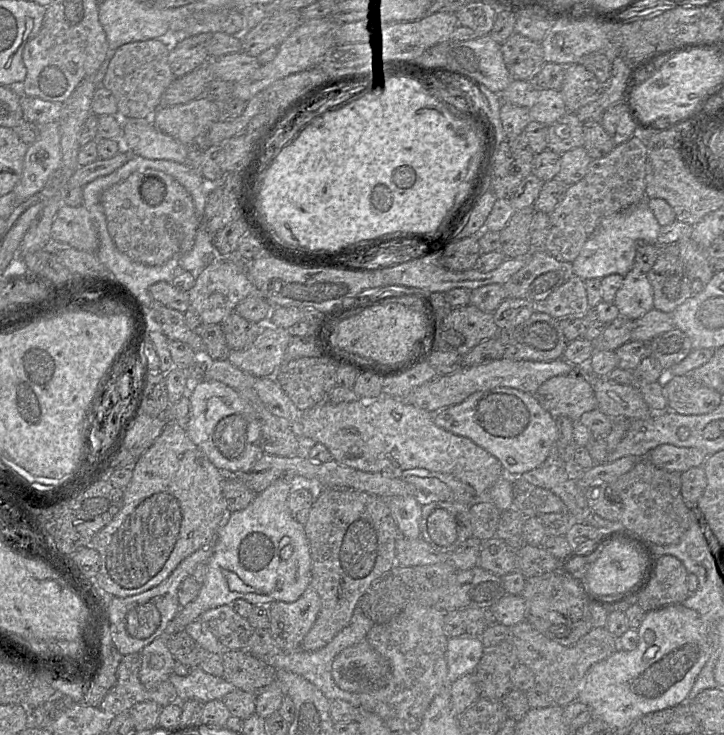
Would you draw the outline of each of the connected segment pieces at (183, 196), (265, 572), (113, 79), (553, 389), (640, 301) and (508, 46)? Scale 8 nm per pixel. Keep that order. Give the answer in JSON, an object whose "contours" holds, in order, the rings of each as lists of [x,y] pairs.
{"contours":[[[[156,170],[136,171],[125,180],[105,190],[100,203],[106,217],[108,232],[116,246],[132,260],[148,266],[160,266],[174,256],[182,256],[189,252],[195,242],[199,229],[199,220],[191,194],[172,176]]],[[[279,478],[263,492],[257,494],[248,507],[228,514],[227,523],[219,529],[215,538],[214,551],[207,562],[207,575],[200,586],[198,595],[193,601],[180,607],[168,629],[140,652],[139,679],[146,689],[157,688],[162,682],[168,680],[173,673],[175,663],[175,659],[169,651],[170,638],[175,631],[184,630],[189,623],[199,619],[205,611],[222,605],[231,605],[238,599],[244,599],[253,606],[272,602],[292,603],[299,599],[307,588],[311,587],[310,545],[304,525],[298,523],[291,514],[288,505],[288,496],[291,490],[291,485]]],[[[152,39],[115,50],[101,85],[114,96],[121,119],[150,119],[160,108],[163,93],[176,79],[168,64],[170,46],[166,39]]],[[[576,371],[548,379],[534,395],[554,417],[567,416],[574,422],[585,412],[598,408],[592,385]]],[[[631,269],[613,302],[621,317],[631,321],[641,318],[653,307],[653,288],[646,274]]],[[[516,32],[501,45],[501,51],[512,79],[533,82],[545,63],[541,43]]]]}

